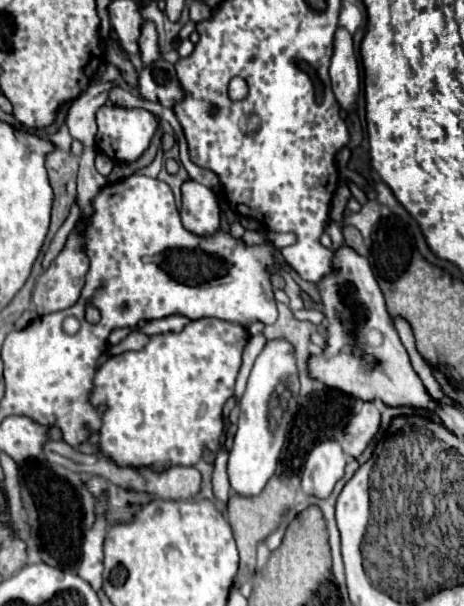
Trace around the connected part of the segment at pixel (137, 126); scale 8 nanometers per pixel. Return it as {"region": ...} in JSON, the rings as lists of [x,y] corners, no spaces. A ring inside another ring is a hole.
{"region":[[[101,107],[97,111],[97,125],[99,125],[99,131],[95,135],[95,149],[105,153],[111,161],[133,163],[149,147],[151,137],[155,135],[155,129],[157,129],[157,119],[155,119],[153,113],[149,113],[145,109]]]}

